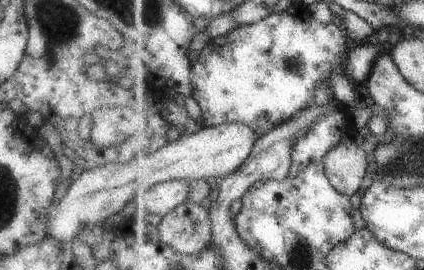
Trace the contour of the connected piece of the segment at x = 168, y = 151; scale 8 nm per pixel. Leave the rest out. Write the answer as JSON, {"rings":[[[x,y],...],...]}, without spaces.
{"rings":[[[244,123],[202,126],[195,133],[172,136],[166,145],[144,158],[135,157],[125,163],[108,163],[82,171],[70,183],[64,196],[59,201],[52,200],[47,208],[47,236],[63,243],[70,242],[80,229],[101,223],[114,213],[128,211],[129,200],[135,198],[136,194],[144,194],[155,184],[170,179],[191,181],[215,178],[219,181],[245,163],[261,136],[260,130]]]}

